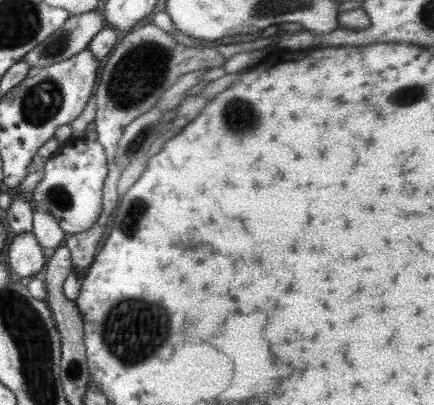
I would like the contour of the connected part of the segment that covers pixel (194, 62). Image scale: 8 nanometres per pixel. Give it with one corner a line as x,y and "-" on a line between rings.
149,19
130,30
123,39
118,39
111,52
110,59
102,69
95,94
97,104
95,132
98,135
97,142
104,147
109,169
103,185
103,210
88,231
68,235
64,241
64,245
71,253
73,271
80,274
82,278
94,261
100,239
104,237
104,228
110,219
110,213
119,205
117,183
122,171
115,164
115,157
124,128
134,119
157,106
164,91
170,89
181,75
192,73
197,69
223,67
226,60
216,48
186,47
176,42
172,35
158,28

